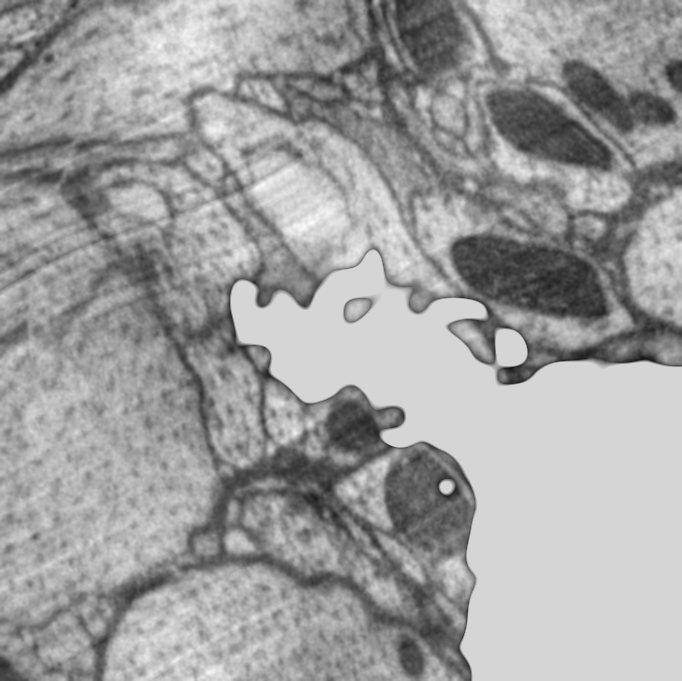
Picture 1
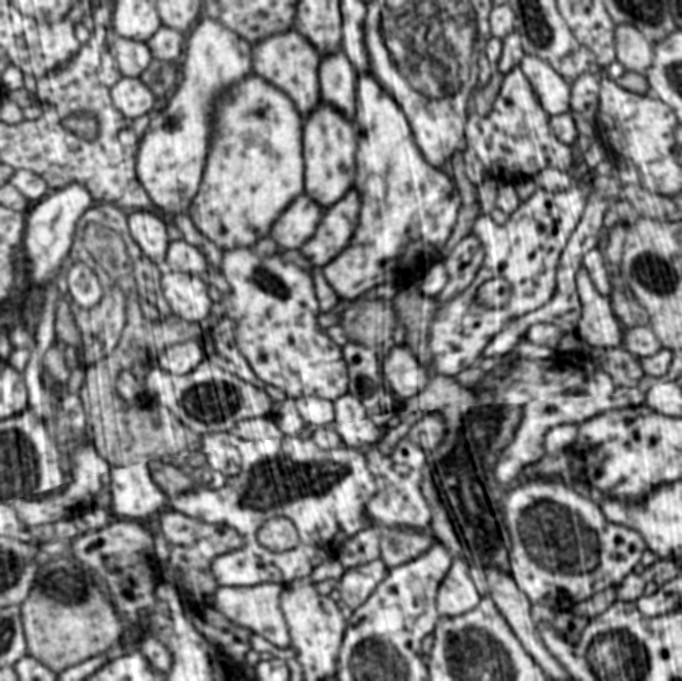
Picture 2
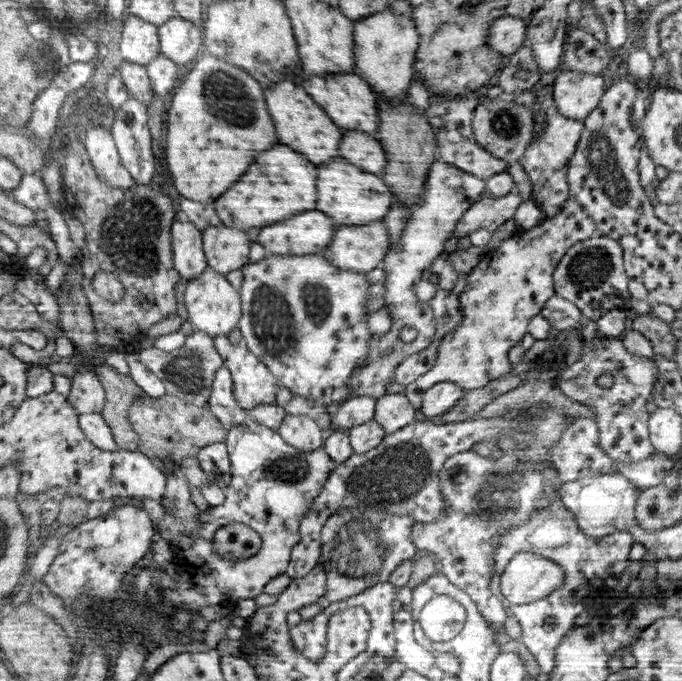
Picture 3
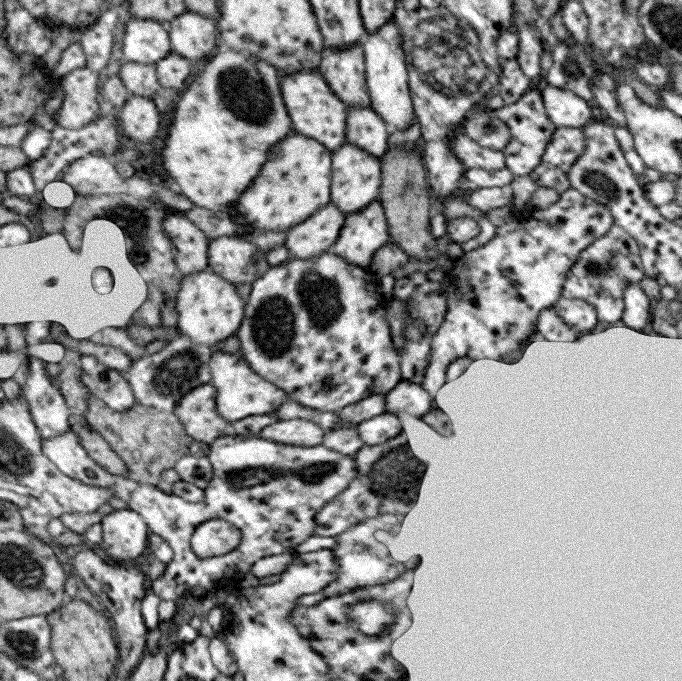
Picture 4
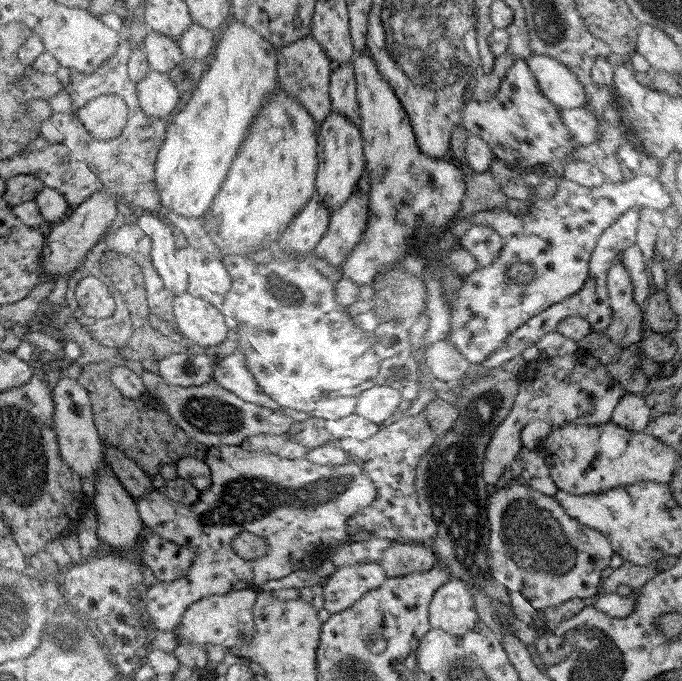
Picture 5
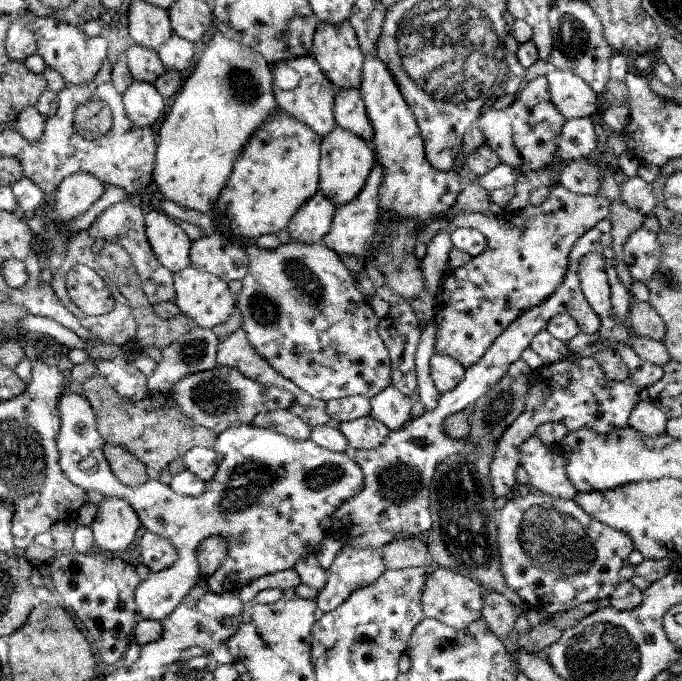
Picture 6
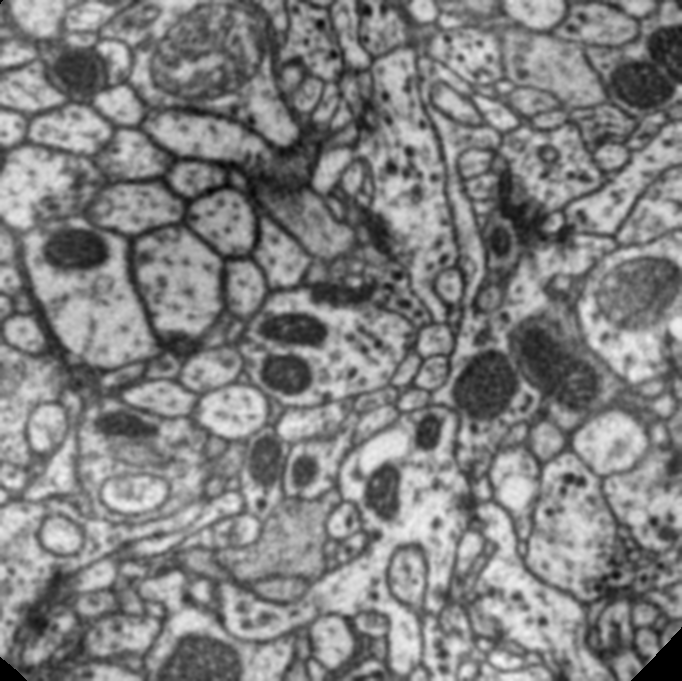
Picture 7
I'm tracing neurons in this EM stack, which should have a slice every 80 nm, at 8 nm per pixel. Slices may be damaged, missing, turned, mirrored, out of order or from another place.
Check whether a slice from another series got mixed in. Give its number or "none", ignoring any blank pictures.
1

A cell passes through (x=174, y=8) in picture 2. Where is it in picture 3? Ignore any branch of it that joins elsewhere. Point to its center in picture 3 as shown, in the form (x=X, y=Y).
(x=180, y=40)

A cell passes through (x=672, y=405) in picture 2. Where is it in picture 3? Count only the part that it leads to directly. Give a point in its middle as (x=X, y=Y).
(x=666, y=426)

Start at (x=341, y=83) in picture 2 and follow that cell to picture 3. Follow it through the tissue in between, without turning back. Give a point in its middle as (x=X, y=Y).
(x=363, y=151)

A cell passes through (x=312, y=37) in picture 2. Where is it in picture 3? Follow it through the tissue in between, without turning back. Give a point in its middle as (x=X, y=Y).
(x=348, y=99)

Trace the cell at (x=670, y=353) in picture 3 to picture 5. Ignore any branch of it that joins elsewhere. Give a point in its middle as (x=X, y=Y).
(x=657, y=311)

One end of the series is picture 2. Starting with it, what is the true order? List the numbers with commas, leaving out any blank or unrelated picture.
2, 5, 6, 7, 4, 3

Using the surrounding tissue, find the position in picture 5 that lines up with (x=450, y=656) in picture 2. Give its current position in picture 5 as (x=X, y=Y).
(x=438, y=671)

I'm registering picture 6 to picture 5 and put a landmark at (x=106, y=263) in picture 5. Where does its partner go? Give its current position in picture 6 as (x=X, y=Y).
(x=95, y=252)

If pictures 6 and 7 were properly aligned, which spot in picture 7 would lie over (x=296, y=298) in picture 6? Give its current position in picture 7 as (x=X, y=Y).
(x=295, y=341)

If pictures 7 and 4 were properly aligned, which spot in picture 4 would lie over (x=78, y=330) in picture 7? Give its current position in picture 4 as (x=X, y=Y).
(x=185, y=147)

